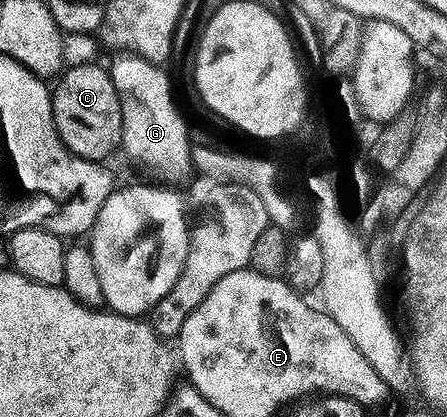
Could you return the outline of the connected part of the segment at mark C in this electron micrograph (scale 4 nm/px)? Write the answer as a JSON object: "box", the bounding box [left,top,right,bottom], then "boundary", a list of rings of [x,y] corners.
{"box":[47,60,119,164],"boundary":[[[91,60],[62,67],[50,79],[47,103],[61,144],[65,144],[65,148],[81,160],[107,164],[119,153],[119,91],[113,78],[111,82],[110,76],[101,67]]]}

